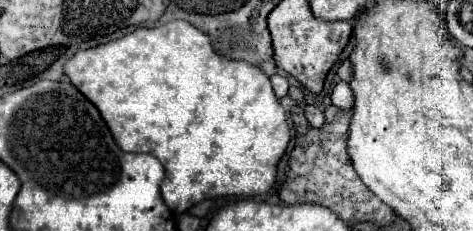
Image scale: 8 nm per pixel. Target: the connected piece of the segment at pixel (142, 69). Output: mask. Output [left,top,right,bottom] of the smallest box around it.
[64,20,290,214]

